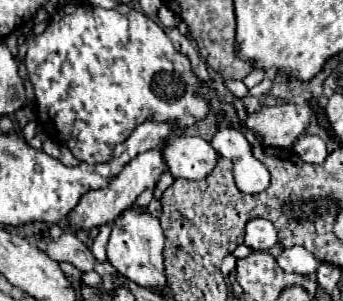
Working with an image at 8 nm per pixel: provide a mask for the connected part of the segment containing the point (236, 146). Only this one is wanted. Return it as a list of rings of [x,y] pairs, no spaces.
[[[233,128],[217,130],[211,140],[219,156],[231,158],[235,164],[237,188],[245,194],[259,194],[269,186],[269,170],[253,156],[245,134]]]

